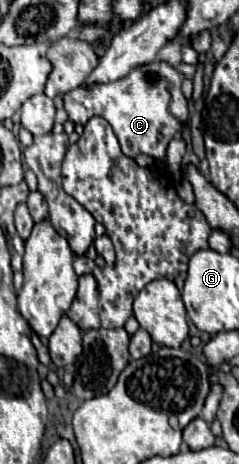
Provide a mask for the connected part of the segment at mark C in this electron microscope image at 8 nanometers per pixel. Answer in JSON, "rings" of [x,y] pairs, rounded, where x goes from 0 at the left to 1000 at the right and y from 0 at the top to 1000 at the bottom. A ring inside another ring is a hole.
{"rings":[[[644,131],[586,144],[561,144],[519,170],[477,179],[393,179],[343,183],[268,205],[268,235],[285,239],[285,256],[301,265],[360,265],[377,252],[435,252],[510,317],[510,330],[536,338],[628,334],[661,347],[695,338],[695,317],[711,295],[753,287],[762,265],[703,239],[711,226],[711,175],[678,162],[678,144],[711,144],[695,131]]]}

